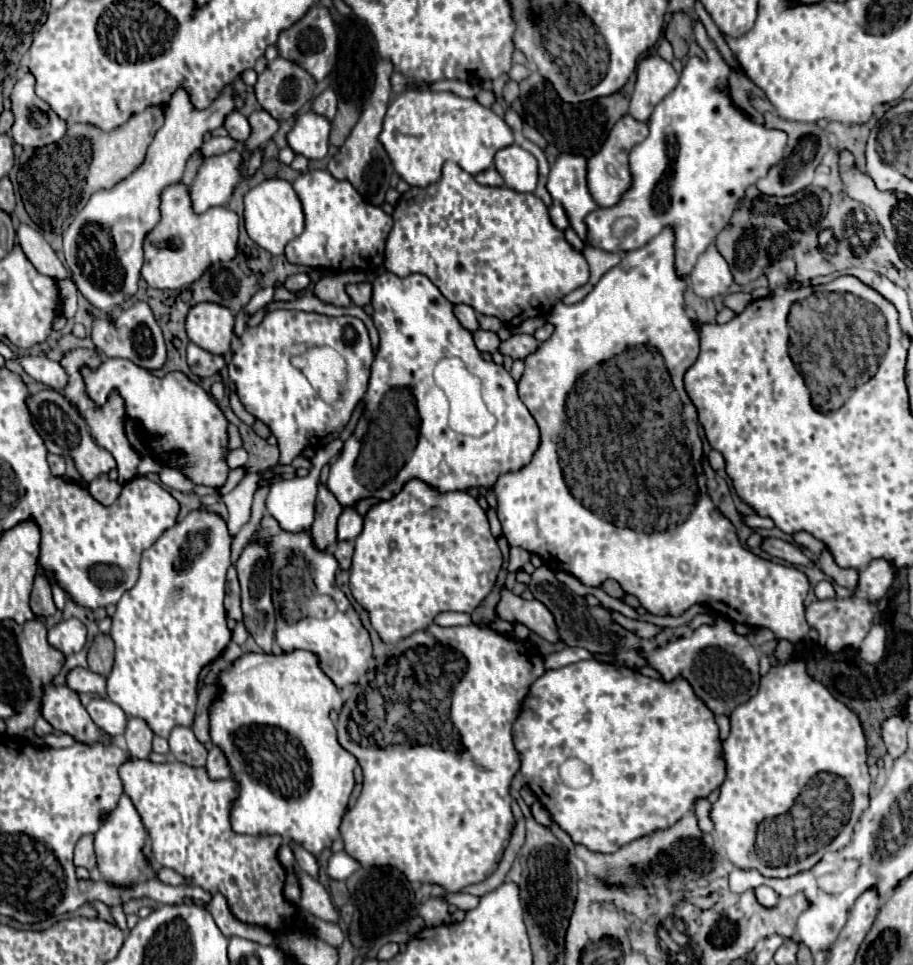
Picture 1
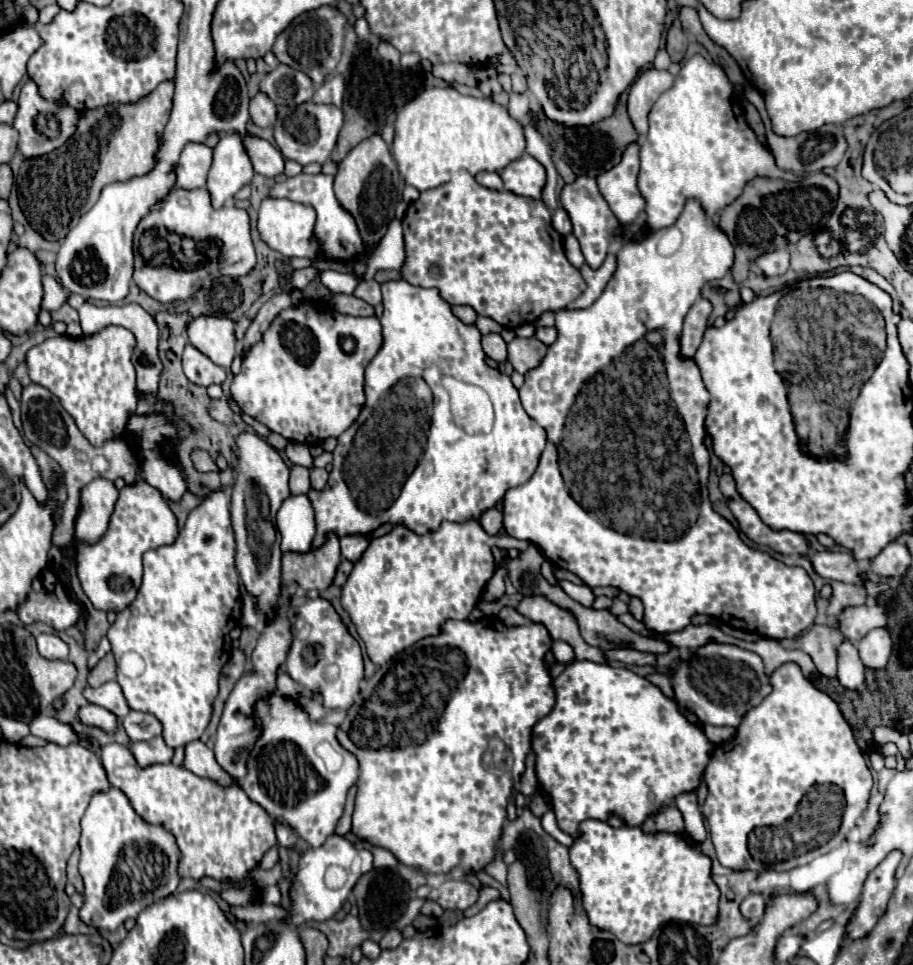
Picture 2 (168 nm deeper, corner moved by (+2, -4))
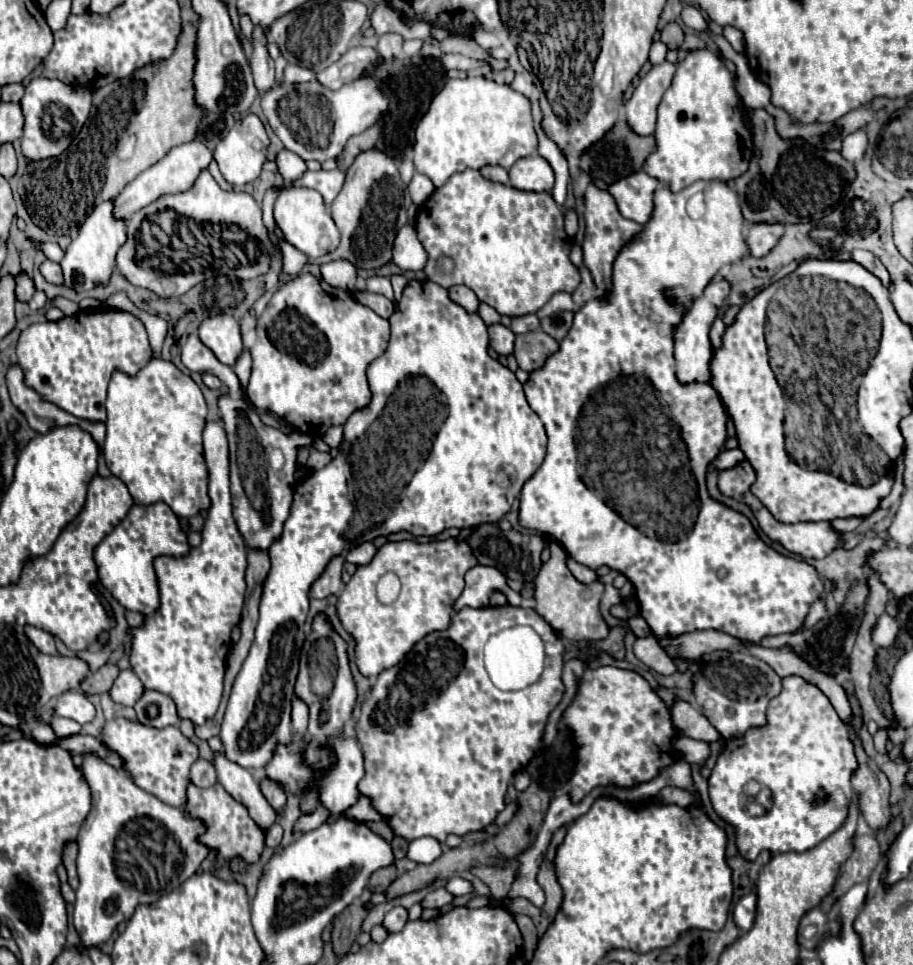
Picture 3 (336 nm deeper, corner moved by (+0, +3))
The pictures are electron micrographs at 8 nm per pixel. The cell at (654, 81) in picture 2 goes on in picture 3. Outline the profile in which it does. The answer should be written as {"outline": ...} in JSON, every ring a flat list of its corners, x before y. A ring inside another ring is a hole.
{"outline":[[663,61,659,65,653,65,651,71,645,77,641,77,631,99,625,103,625,119,629,121,635,133,653,135,657,105,665,89,671,85,673,75,675,75,675,65]]}

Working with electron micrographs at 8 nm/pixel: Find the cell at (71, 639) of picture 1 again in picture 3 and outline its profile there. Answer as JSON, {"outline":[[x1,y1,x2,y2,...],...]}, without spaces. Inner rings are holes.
{"outline":[[27,625,25,627,25,635,33,641,33,645,41,651,41,653,47,653,47,655,57,655,57,647,55,647,55,639,51,633,39,629,39,627,33,627,33,625]]}

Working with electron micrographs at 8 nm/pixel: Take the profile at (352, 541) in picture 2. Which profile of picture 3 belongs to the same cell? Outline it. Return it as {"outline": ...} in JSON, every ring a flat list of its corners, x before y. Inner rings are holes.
{"outline":[[365,541,365,543,359,543,359,545,355,545,353,549,345,551,345,553,343,553,343,557,345,557,347,561,355,563,355,565,367,565,367,563,373,559,375,551,377,551,377,549,375,549,375,545,373,545,373,543,369,543,369,541]]}

